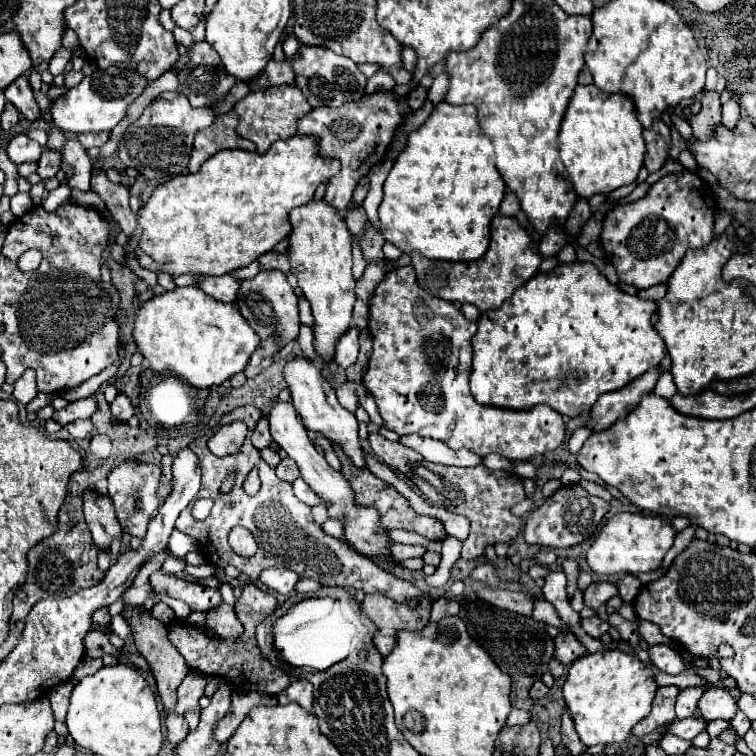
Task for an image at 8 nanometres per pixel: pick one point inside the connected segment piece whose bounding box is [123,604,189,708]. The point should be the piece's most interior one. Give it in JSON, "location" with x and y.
{"location":[149,634]}

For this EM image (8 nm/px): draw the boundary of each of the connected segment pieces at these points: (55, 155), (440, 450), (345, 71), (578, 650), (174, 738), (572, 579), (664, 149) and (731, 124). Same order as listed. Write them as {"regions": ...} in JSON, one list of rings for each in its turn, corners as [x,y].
{"regions":[[[[45,148],[43,154],[41,154],[41,158],[39,158],[39,170],[37,170],[37,174],[41,178],[53,178],[53,176],[57,176],[57,172],[61,168],[61,162],[63,162],[61,152]]],[[[415,434],[401,436],[399,442],[417,450],[425,460],[435,462],[435,464],[447,464],[447,466],[477,466],[477,464],[481,464],[481,458],[477,458],[469,450],[455,452],[449,446],[445,446],[443,442],[421,438],[421,436],[415,436]]],[[[299,46],[295,58],[293,58],[293,68],[297,74],[297,88],[305,94],[307,102],[317,108],[317,106],[343,106],[347,102],[355,102],[365,96],[365,84],[367,78],[359,72],[357,64],[345,56],[339,56],[327,48],[319,46]]],[[[561,632],[555,636],[555,658],[563,664],[569,666],[575,658],[583,656],[587,650],[579,644],[579,640],[571,632]]],[[[175,712],[167,716],[165,726],[167,726],[167,740],[173,746],[177,746],[177,742],[181,742],[187,736],[187,732],[189,732],[189,726],[187,726],[185,718],[181,714],[175,714]]],[[[565,560],[563,562],[563,572],[567,576],[567,594],[573,596],[573,592],[577,590],[577,574],[579,574],[579,566],[573,560]]],[[[657,120],[649,130],[643,132],[643,138],[647,144],[645,168],[649,172],[657,172],[669,158],[669,144],[671,144],[669,126],[663,120]]],[[[729,100],[727,104],[723,104],[723,126],[733,130],[739,118],[741,118],[741,106],[735,100]]]]}

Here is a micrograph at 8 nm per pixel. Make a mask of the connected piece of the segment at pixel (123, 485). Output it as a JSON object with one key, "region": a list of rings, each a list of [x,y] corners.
{"region":[[[127,460],[109,474],[109,478],[107,478],[109,480],[109,498],[115,506],[115,512],[121,522],[123,532],[137,536],[137,538],[145,538],[145,530],[147,530],[149,520],[157,514],[161,500],[171,490],[171,484],[163,486],[159,482],[159,478],[161,478],[161,470],[157,466],[141,464],[139,460]]]}

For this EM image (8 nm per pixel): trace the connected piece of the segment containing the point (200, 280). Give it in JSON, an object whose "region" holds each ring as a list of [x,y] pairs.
{"region":[[[229,274],[221,276],[221,278],[215,278],[215,276],[197,276],[197,286],[213,296],[215,300],[221,300],[221,302],[235,302],[235,296],[237,296],[237,286],[239,282]]]}

